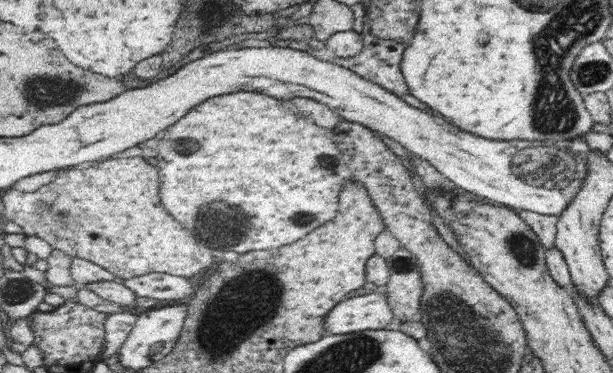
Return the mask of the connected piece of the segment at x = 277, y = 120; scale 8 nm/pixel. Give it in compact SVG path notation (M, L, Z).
M236 92L209 98L169 126L157 150L160 200L164 208L206 247L212 250L231 249L239 253L236 261L231 262L234 266L242 266L246 262L244 257L247 253L277 249L300 240L314 228L333 220L337 216L336 212L339 212L338 194L344 180L332 166L322 164L322 150L328 150L328 154L336 154L332 131L316 126L290 100L274 100L270 96L252 92Z

